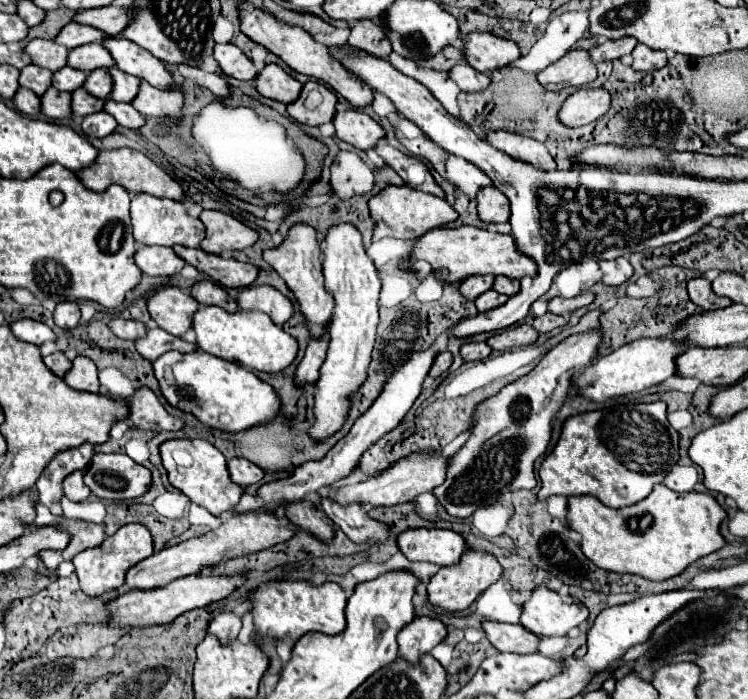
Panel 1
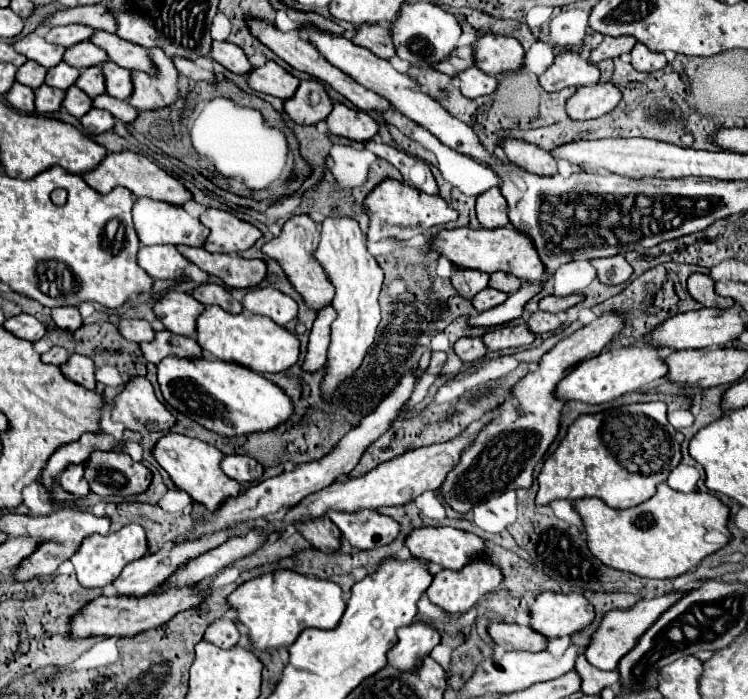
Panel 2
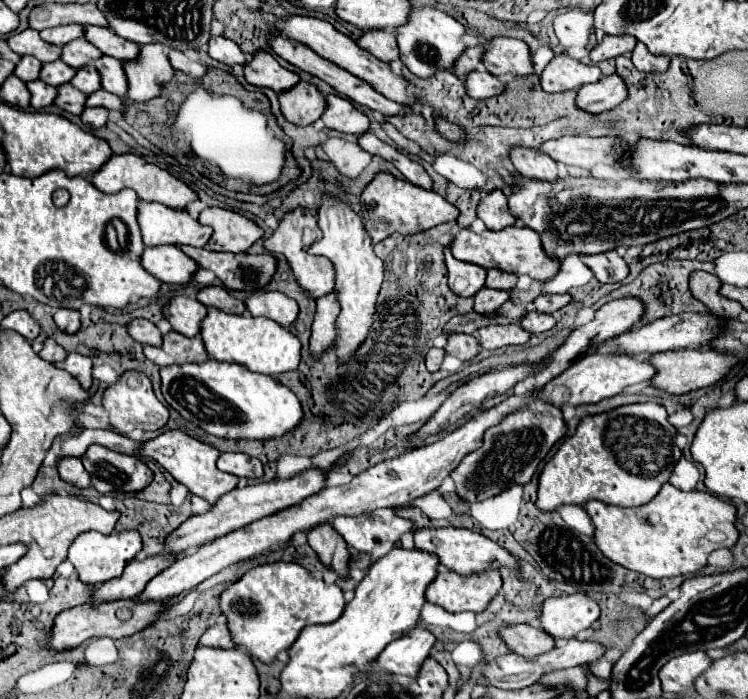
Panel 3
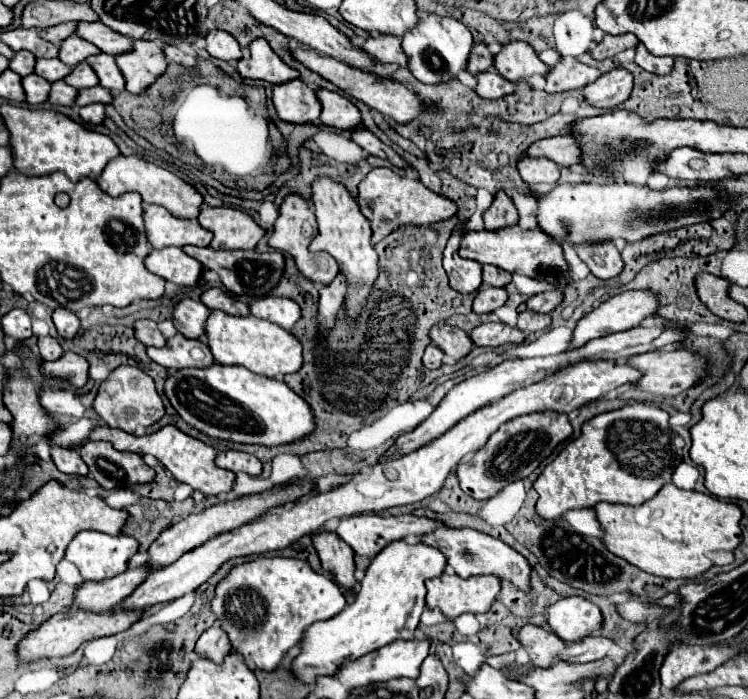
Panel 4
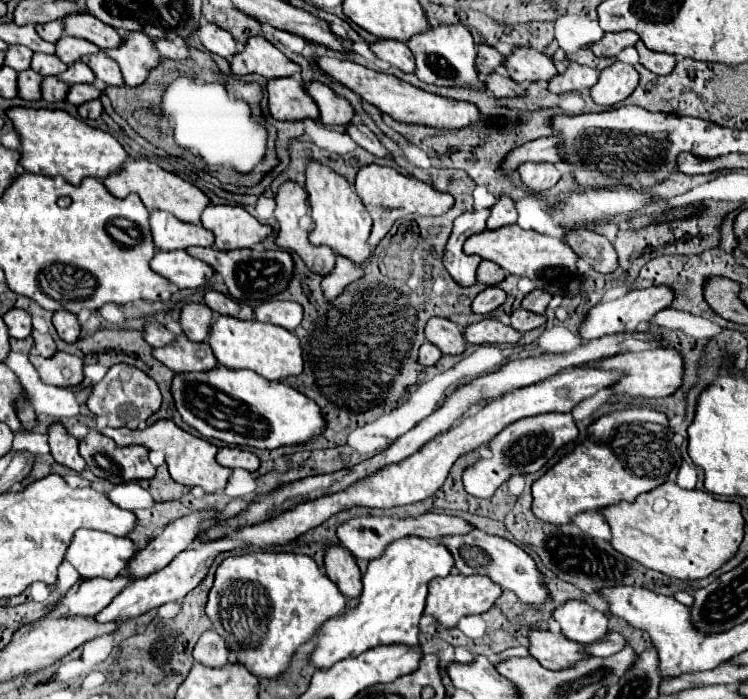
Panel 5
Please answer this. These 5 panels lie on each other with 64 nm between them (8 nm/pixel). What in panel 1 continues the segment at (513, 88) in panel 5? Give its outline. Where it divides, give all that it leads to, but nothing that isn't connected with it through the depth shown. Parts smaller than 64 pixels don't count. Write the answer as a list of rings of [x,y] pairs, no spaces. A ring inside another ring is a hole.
[[[462,62],[462,64],[456,64],[448,76],[460,86],[460,90],[464,92],[478,92],[478,90],[484,90],[488,84],[490,84],[490,78],[482,72],[476,72],[470,64]]]

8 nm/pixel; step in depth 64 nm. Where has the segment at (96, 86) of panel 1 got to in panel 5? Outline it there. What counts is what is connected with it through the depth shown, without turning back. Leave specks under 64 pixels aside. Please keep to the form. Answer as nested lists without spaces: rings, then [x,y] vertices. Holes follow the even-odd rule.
[[[84,62],[70,64],[68,70],[62,72],[58,78],[64,80],[64,82],[68,82],[68,84],[94,84],[96,82],[94,72]]]

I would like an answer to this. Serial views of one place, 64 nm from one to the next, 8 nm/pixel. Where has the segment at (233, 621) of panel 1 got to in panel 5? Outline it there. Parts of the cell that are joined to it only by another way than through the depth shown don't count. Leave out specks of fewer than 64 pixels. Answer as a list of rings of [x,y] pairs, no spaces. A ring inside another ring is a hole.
[[[206,630],[194,648],[194,660],[208,666],[224,666],[228,662],[228,646],[224,638],[212,630]]]

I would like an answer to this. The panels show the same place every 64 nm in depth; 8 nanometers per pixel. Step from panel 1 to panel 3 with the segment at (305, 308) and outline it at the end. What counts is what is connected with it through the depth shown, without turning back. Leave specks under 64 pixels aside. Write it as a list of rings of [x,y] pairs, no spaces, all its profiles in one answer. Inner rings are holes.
[[[296,208],[288,214],[284,214],[284,218],[280,220],[280,226],[278,230],[272,234],[272,238],[268,238],[264,242],[264,248],[272,254],[284,254],[288,264],[290,264],[290,270],[298,282],[300,288],[304,288],[304,292],[318,300],[322,296],[326,296],[328,292],[334,290],[334,276],[332,276],[332,266],[328,264],[328,260],[320,258],[320,256],[312,256],[308,254],[308,248],[310,244],[314,244],[316,240],[320,240],[320,228],[316,224],[316,216],[304,208]]]

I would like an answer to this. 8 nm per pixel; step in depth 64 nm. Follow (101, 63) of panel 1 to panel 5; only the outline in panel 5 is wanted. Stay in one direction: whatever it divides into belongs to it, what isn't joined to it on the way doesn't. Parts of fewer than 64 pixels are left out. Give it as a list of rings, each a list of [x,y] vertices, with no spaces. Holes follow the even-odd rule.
[[[62,36],[58,42],[56,42],[56,56],[64,62],[64,64],[74,64],[78,62],[82,56],[88,56],[88,54],[96,54],[98,48],[88,42],[88,40],[80,40],[80,38],[72,38],[72,36]]]

